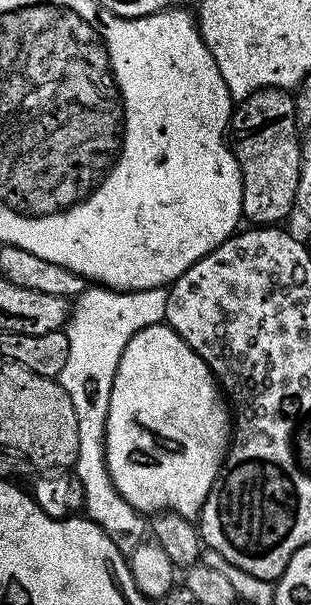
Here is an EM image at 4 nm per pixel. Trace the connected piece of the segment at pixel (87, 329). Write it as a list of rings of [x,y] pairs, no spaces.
[[[86,287],[77,297],[72,298],[69,319],[64,328],[67,335],[67,364],[59,378],[63,391],[71,395],[71,404],[75,407],[75,419],[79,419],[79,455],[74,465],[77,478],[83,483],[85,507],[84,512],[90,520],[96,522],[101,530],[115,544],[121,554],[128,557],[133,554],[147,535],[146,518],[133,509],[118,493],[107,471],[105,463],[105,428],[107,427],[107,411],[111,403],[111,387],[115,383],[115,375],[119,367],[119,359],[131,343],[131,339],[143,327],[160,325],[164,322],[167,311],[167,292],[164,288],[144,289],[143,291],[120,292],[104,287]]]

